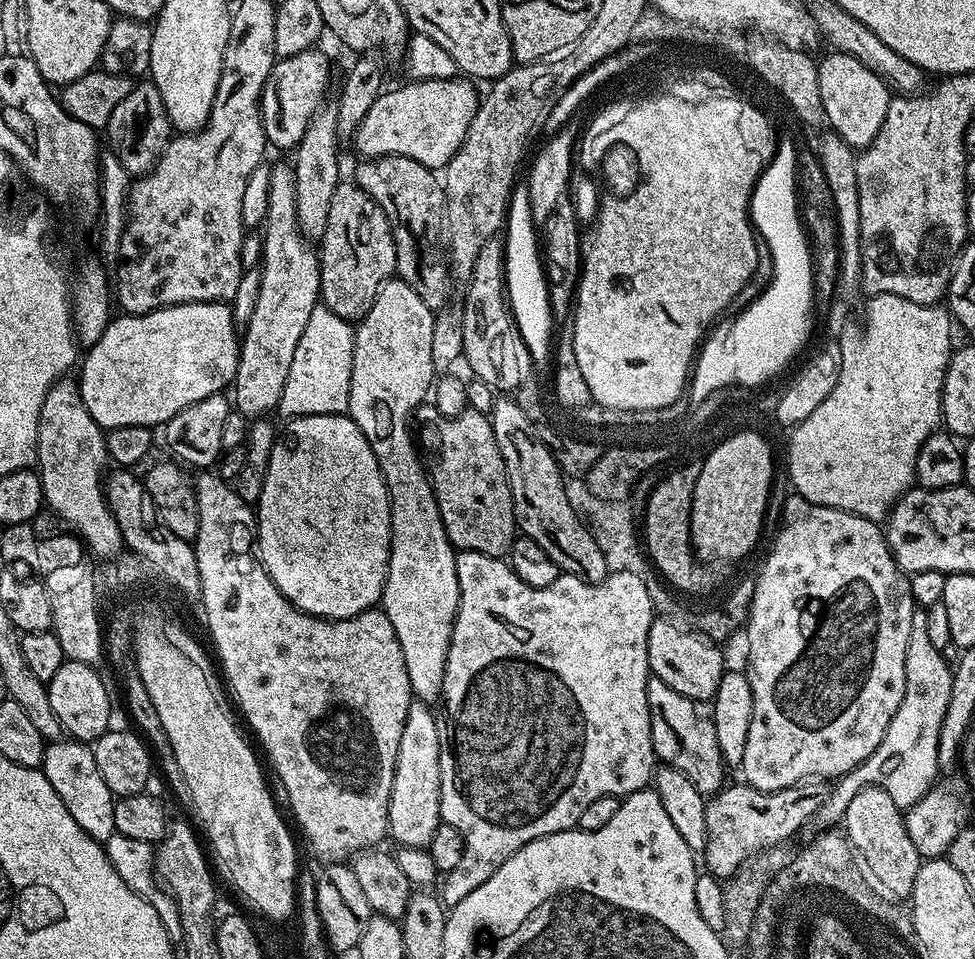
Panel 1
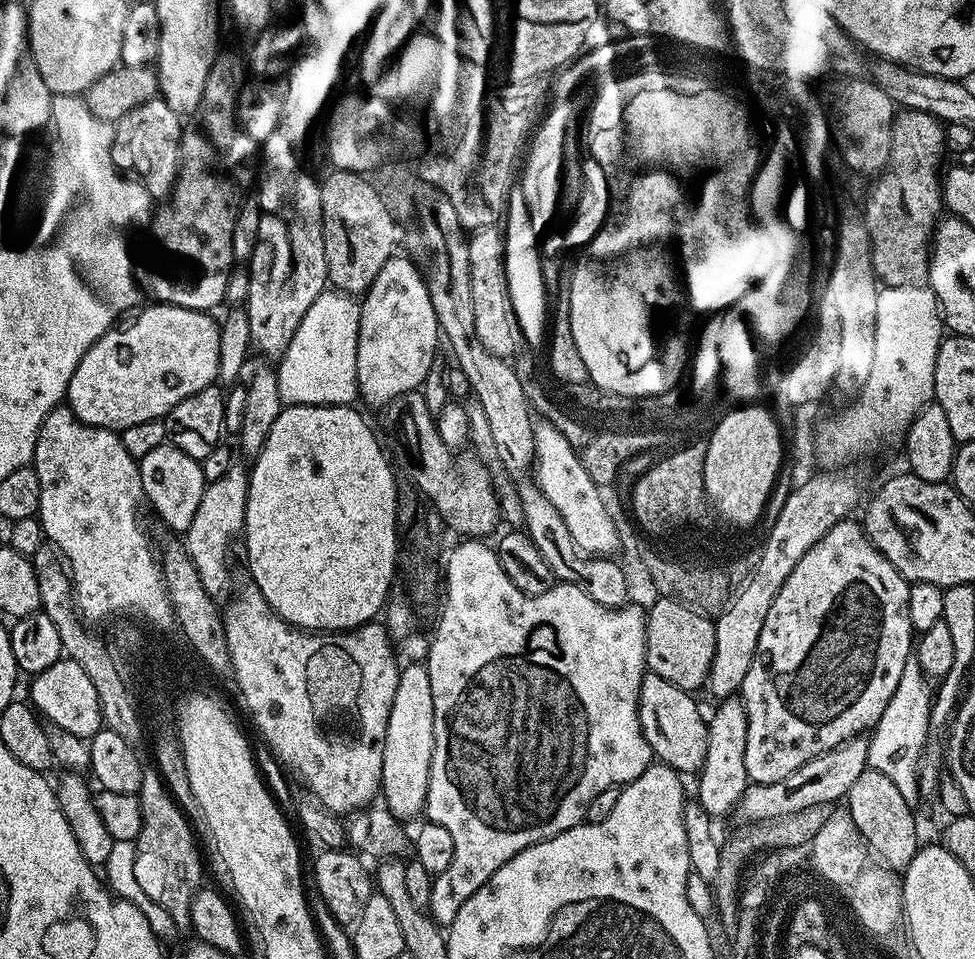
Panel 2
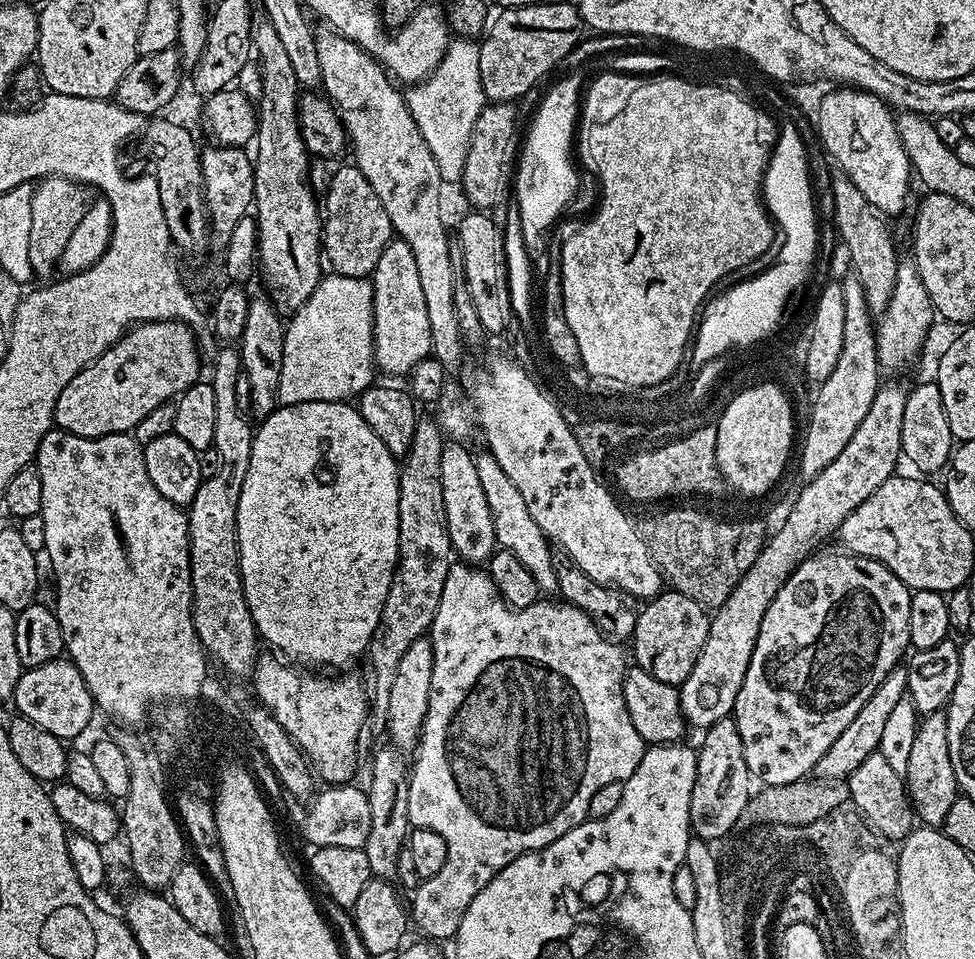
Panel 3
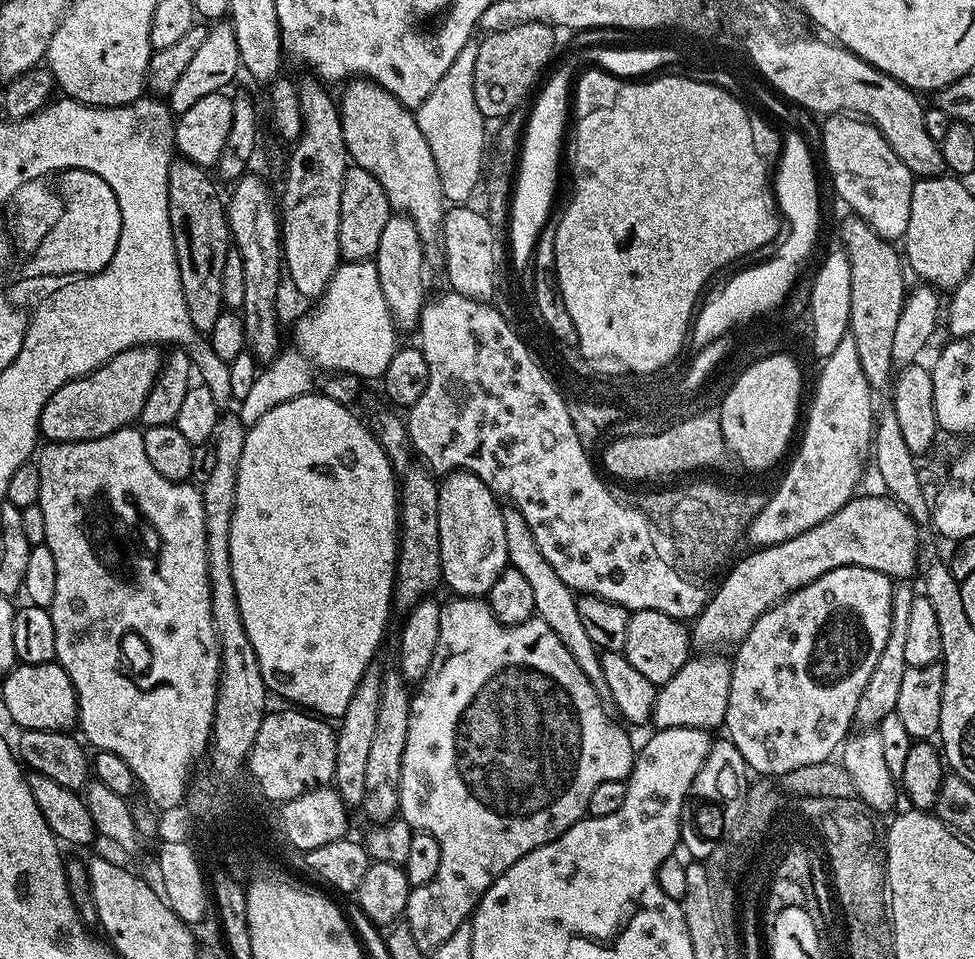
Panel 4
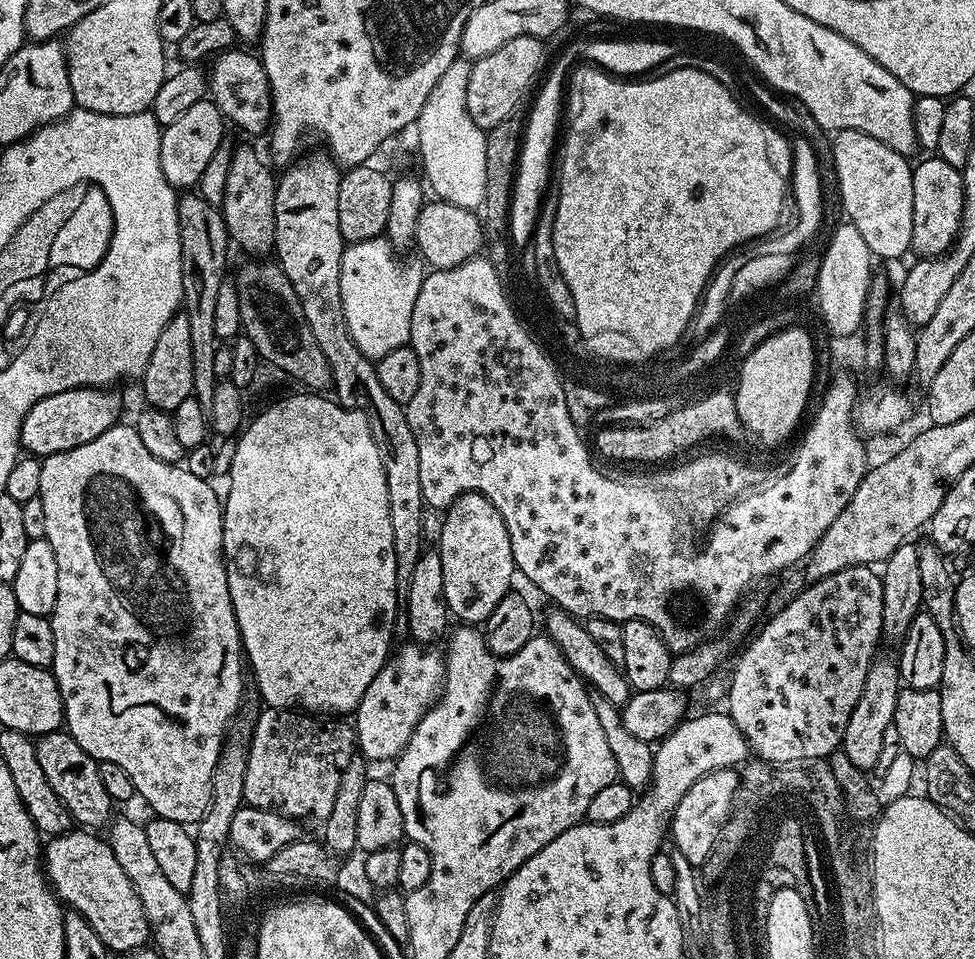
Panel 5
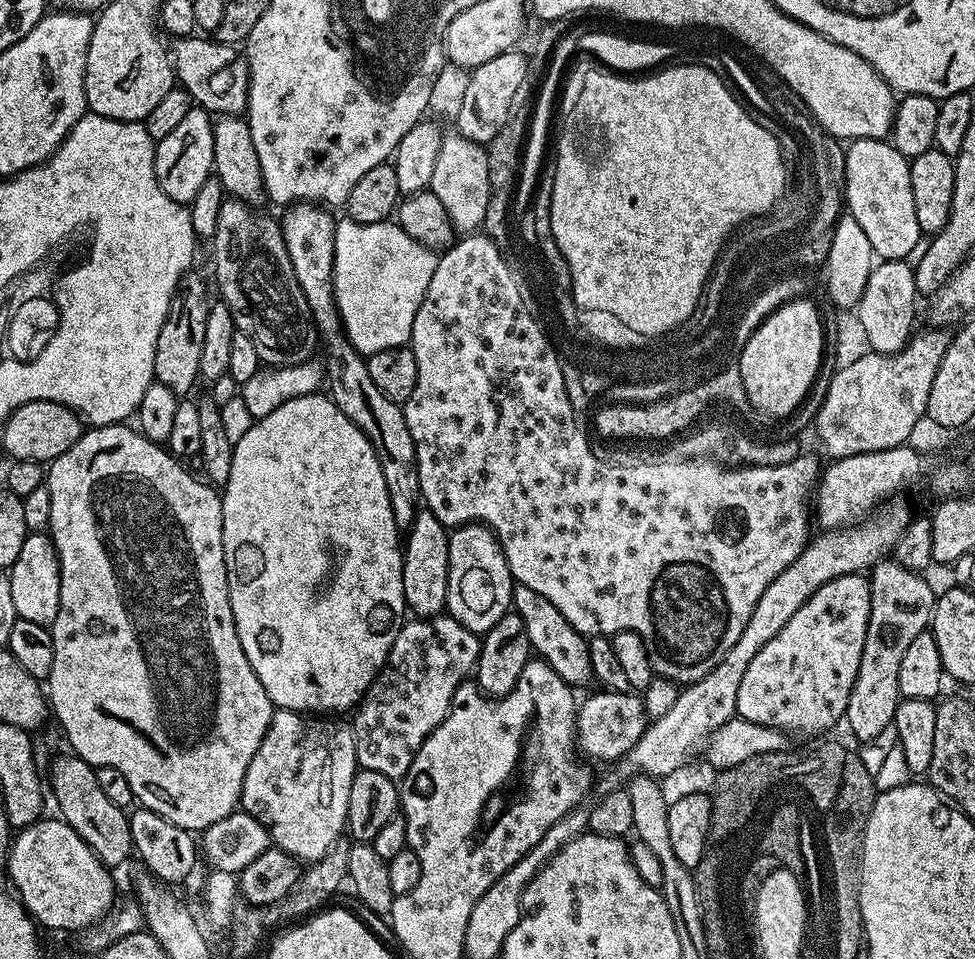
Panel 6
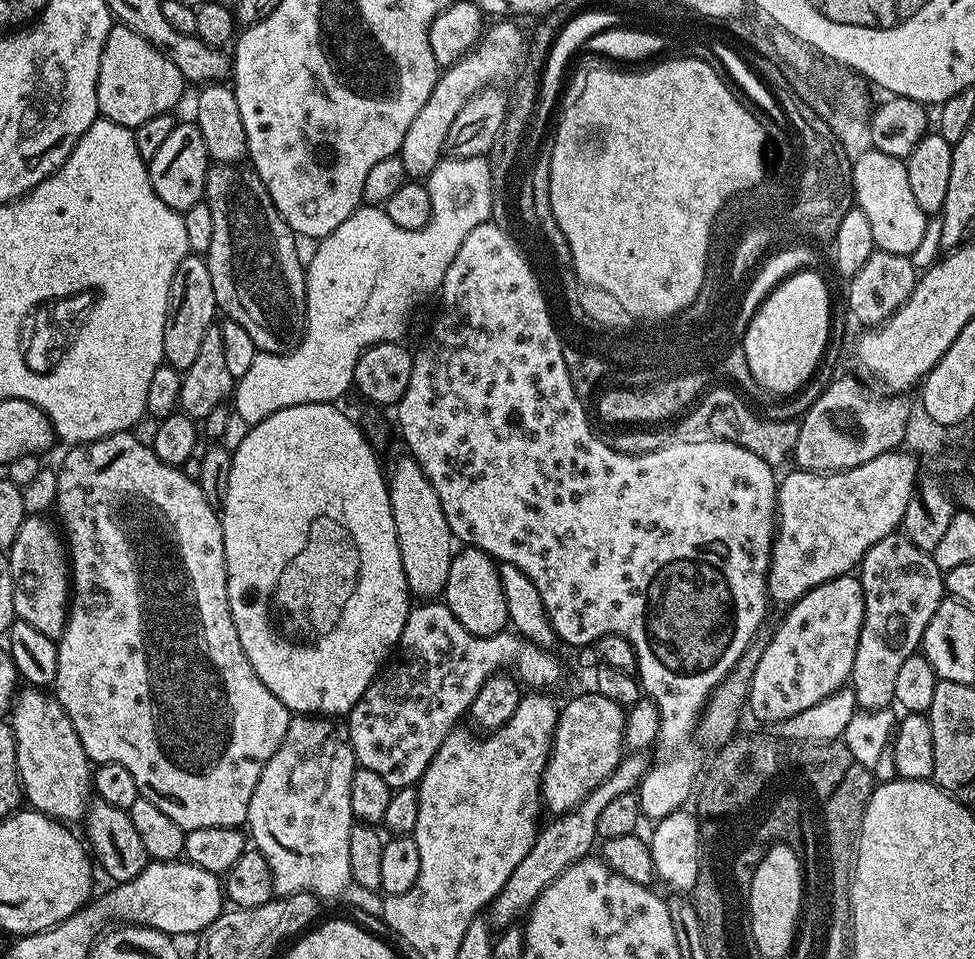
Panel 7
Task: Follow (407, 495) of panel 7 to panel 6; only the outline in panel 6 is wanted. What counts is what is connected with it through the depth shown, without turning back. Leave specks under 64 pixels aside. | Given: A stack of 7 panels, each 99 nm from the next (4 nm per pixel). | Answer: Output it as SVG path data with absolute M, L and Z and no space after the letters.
M420 510L412 522L412 527L407 529L406 539L402 544L404 553L404 569L402 570L402 590L407 611L416 618L431 618L441 615L448 602L448 537L449 529L444 527L434 514L427 510Z

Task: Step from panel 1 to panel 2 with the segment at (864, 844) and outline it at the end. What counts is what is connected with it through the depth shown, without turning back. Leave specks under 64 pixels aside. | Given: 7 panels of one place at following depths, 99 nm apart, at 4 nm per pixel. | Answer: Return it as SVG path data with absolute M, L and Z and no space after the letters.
M868 768L862 774L862 778L858 778L854 786L850 786L846 806L854 818L854 826L858 826L861 838L867 842L873 853L893 870L907 868L921 840L919 834L916 833L913 805L906 798L902 798L898 786L894 786L894 782L886 778L886 774Z

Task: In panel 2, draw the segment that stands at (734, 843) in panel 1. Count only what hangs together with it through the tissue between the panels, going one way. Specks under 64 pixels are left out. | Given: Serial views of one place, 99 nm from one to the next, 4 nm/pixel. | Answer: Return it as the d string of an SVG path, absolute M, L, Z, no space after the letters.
M863 735L851 736L846 742L810 758L794 774L782 778L782 782L769 784L749 783L748 789L736 807L736 814L744 822L767 822L786 812L801 812L819 804L835 805L848 795L850 786L862 778L868 768L868 740Z

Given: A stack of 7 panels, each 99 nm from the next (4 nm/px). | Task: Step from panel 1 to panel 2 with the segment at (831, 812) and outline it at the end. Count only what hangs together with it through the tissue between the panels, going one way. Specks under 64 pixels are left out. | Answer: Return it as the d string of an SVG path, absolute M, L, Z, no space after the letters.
M910 658L902 670L902 678L898 678L898 690L894 690L894 698L886 702L886 710L882 710L882 718L878 718L875 728L871 729L868 740L868 768L878 770L898 786L902 798L910 802L921 799L919 792L919 759L922 758L924 748L930 743L930 714L934 697L934 688L924 671L920 669L919 659Z

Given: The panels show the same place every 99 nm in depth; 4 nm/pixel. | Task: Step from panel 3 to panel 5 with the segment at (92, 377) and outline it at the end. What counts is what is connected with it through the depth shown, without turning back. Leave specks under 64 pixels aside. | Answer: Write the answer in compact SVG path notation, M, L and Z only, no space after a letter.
M75 388L74 390L62 390L62 394L50 394L34 406L26 414L20 431L20 447L25 453L37 458L43 458L50 454L62 454L62 450L74 450L74 446L86 446L86 442L94 442L98 434L106 434L121 419L120 400L111 396L108 388Z

